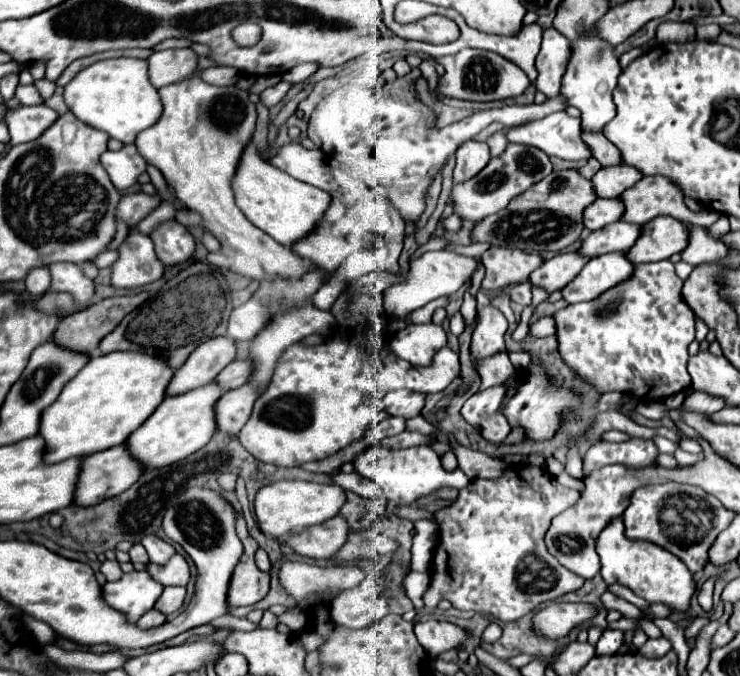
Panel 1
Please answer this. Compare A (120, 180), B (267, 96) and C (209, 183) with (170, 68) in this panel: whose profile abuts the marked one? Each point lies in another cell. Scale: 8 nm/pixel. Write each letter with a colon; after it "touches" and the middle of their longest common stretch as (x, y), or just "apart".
A: apart
B: apart
C: touches (178, 80)

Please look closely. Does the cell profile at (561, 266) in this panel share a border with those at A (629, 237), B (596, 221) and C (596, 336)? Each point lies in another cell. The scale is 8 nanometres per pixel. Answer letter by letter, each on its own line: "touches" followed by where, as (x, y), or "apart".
A: touches (582, 254)
B: apart
C: apart

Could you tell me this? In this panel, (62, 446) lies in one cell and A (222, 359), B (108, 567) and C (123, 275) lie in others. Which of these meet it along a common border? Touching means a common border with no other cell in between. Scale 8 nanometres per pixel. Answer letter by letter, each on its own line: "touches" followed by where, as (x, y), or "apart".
A: touches (168, 382)
B: apart
C: apart

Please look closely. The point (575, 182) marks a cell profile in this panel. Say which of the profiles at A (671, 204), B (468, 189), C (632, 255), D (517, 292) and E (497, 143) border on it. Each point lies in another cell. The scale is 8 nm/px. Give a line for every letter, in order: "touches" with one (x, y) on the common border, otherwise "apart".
A: apart
B: touches (516, 196)
C: apart
D: apart
E: apart

